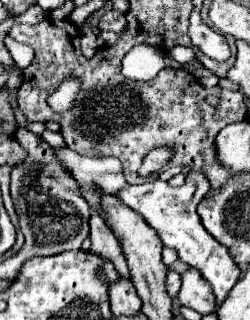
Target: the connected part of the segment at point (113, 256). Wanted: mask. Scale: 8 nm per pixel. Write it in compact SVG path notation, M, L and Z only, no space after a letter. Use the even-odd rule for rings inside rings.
M91 215L91 251L99 257L105 257L109 259L115 269L119 273L123 273L123 277L130 278L129 269L127 269L127 261L125 257L121 255L121 247L119 247L119 241L115 239L115 235L111 233L111 229L103 223L103 219L99 219L99 215Z

